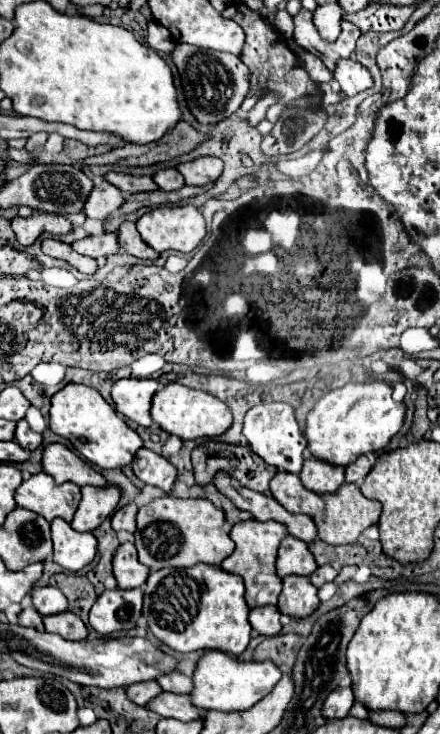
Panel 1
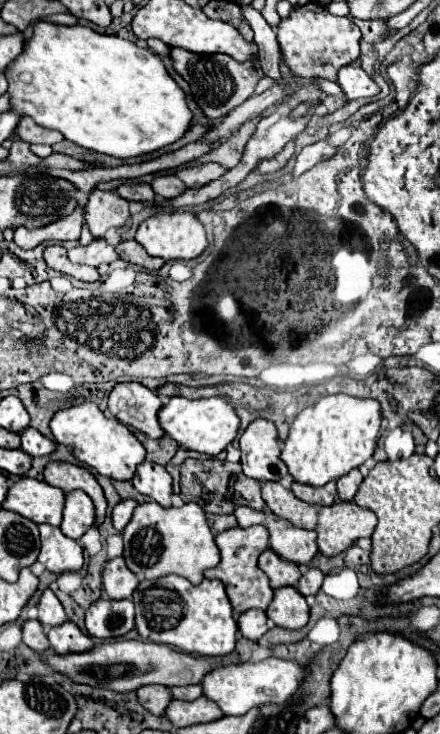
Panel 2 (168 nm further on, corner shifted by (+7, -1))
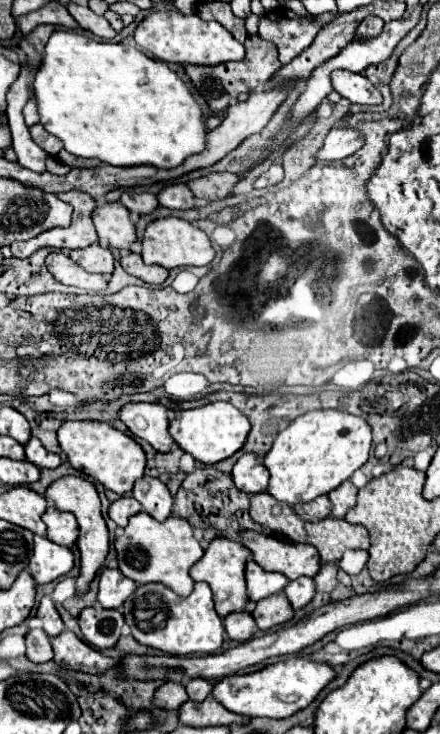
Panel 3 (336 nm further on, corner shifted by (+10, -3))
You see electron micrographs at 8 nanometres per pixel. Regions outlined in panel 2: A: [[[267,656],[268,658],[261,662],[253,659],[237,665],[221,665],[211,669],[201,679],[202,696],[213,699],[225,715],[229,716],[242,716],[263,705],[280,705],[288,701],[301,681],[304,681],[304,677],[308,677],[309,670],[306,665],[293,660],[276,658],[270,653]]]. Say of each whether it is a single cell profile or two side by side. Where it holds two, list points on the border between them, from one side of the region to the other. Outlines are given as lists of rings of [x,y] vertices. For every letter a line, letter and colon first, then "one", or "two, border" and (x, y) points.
A: one

